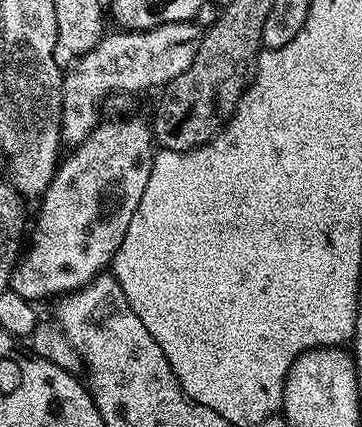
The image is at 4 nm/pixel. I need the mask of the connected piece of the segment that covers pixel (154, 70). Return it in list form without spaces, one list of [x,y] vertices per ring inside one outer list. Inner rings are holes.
[[[194,20],[118,31],[122,32],[103,35],[95,48],[74,61],[70,70],[74,72],[65,73],[62,81],[62,130],[67,145],[77,146],[94,135],[106,96],[113,92],[140,94],[145,88],[157,89],[184,74],[184,70],[192,66],[192,58],[196,58],[196,50],[202,41]]]

